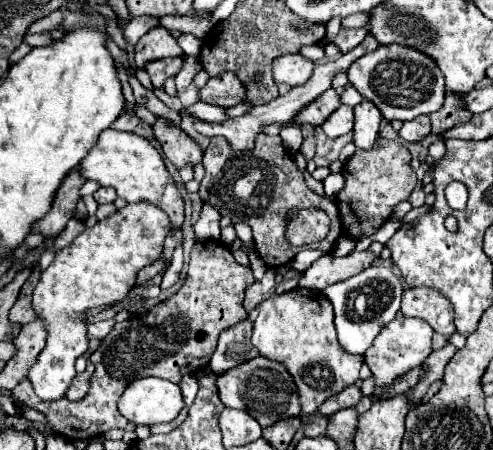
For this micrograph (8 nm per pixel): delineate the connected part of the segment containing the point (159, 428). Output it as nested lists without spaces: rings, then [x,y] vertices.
[[[185,406],[180,412],[180,414],[177,416],[177,418],[174,419],[173,421],[151,426],[151,433],[152,434],[168,433],[174,430],[174,428],[177,428],[186,419],[186,416],[188,415],[188,410],[189,408],[186,408]]]

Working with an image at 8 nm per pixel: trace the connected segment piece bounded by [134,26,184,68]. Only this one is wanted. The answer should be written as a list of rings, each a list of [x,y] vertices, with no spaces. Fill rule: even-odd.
[[[156,26],[150,32],[146,32],[138,42],[136,42],[136,66],[144,68],[146,62],[158,60],[158,58],[168,58],[168,56],[182,56],[182,48],[178,46],[176,38],[170,34],[168,28]]]

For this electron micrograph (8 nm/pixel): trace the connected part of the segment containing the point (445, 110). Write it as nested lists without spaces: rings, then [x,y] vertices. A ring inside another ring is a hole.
[[[446,92],[444,106],[438,112],[430,114],[430,122],[432,122],[432,132],[434,134],[440,134],[440,132],[444,132],[448,128],[454,128],[456,124],[462,124],[462,122],[470,120],[472,112],[466,110],[464,106],[460,106],[456,98],[464,98],[464,96],[456,94],[456,92]]]

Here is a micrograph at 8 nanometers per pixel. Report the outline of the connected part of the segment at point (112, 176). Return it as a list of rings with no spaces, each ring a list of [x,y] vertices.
[[[104,130],[98,136],[96,146],[88,152],[88,156],[80,162],[80,174],[88,180],[96,180],[100,186],[116,188],[118,196],[128,202],[148,200],[162,208],[170,216],[172,230],[180,228],[184,222],[184,202],[182,196],[168,174],[162,156],[158,150],[138,134],[132,132],[118,132],[118,130]]]

